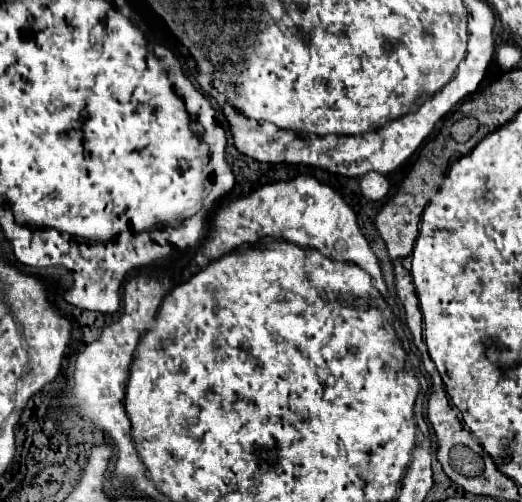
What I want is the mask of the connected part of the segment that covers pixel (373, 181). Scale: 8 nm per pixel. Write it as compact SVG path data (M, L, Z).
M368 172L366 176L362 176L360 180L360 190L362 190L362 196L368 198L368 200L382 200L386 194L388 194L388 180L386 176L378 174L378 172Z

